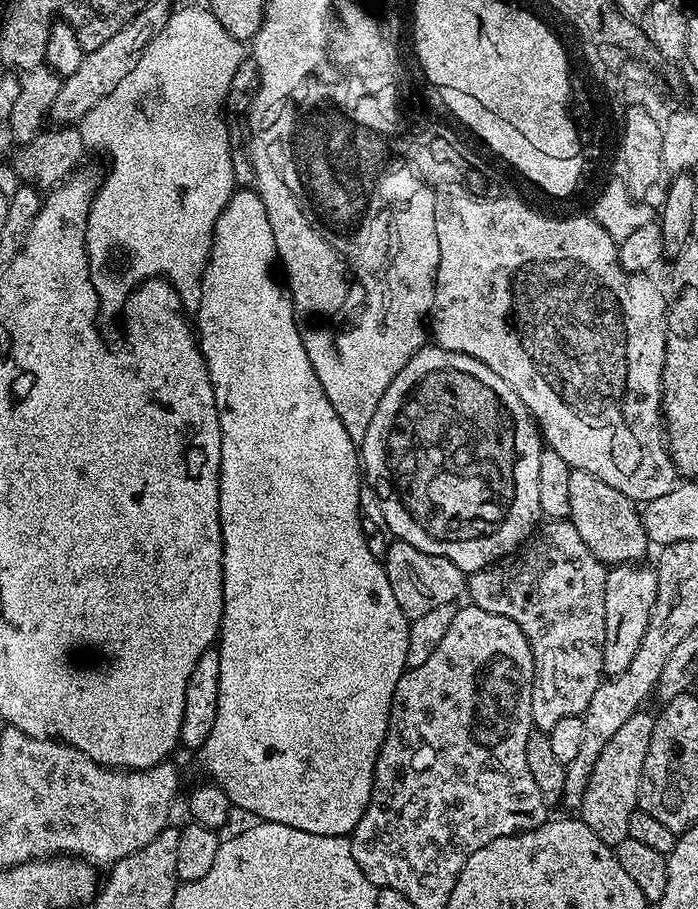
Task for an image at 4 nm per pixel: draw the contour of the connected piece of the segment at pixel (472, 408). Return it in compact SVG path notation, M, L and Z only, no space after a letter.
M425 346L418 349L414 358L410 358L410 362L402 366L402 370L398 370L394 382L386 386L386 394L382 394L382 402L378 402L374 418L370 418L370 427L366 430L363 440L359 441L358 451L367 487L373 488L382 502L382 514L386 514L388 532L395 539L410 542L410 546L426 554L438 554L442 558L450 558L454 566L458 566L466 574L471 574L515 552L537 527L542 516L538 502L538 458L541 447L542 437L538 425L526 410L522 398L518 398L512 387L502 382L502 378L498 378L498 374L494 374L490 366L478 362L478 358L470 358L461 352L446 350L439 346Z

